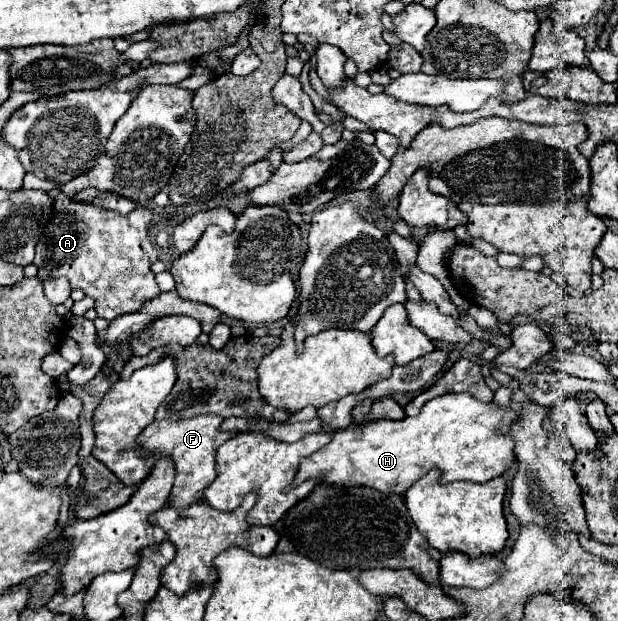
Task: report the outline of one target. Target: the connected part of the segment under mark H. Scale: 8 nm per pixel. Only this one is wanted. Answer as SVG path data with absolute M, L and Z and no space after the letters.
M445 393L425 403L417 417L401 421L379 419L361 427L337 429L327 447L303 459L295 483L321 475L331 485L369 485L383 493L405 493L431 467L439 467L443 481L487 483L503 475L515 463L515 439L511 427L519 421L519 407L501 407L495 401L479 401L469 393Z

